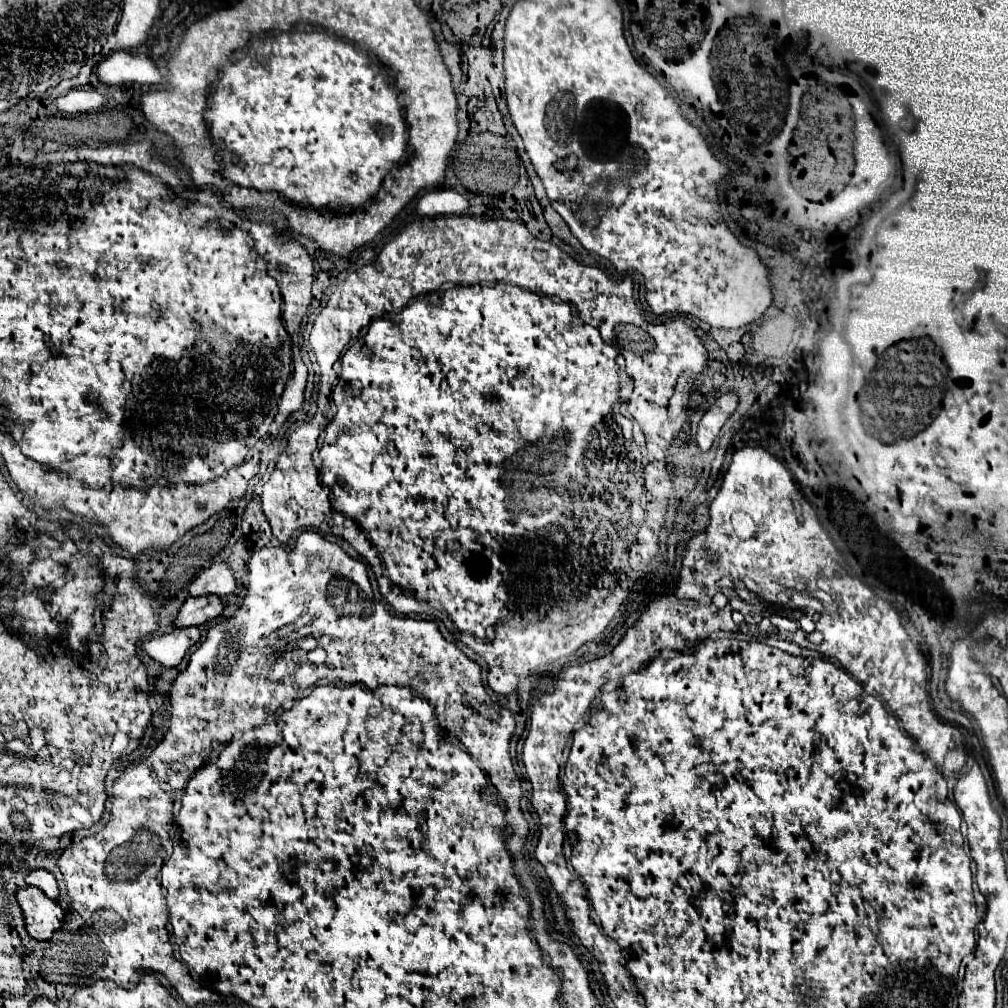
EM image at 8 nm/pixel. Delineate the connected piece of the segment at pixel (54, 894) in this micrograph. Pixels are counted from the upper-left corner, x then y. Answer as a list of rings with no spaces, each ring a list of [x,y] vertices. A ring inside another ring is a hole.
[[[44,868],[40,870],[32,870],[28,876],[26,876],[26,884],[34,884],[34,886],[38,886],[38,888],[44,888],[44,892],[50,892],[50,898],[52,900],[58,900],[58,894],[60,894],[60,890],[58,890],[58,886],[56,886],[56,878],[52,878],[52,874],[48,874],[48,876],[34,876],[34,874],[48,874]]]

